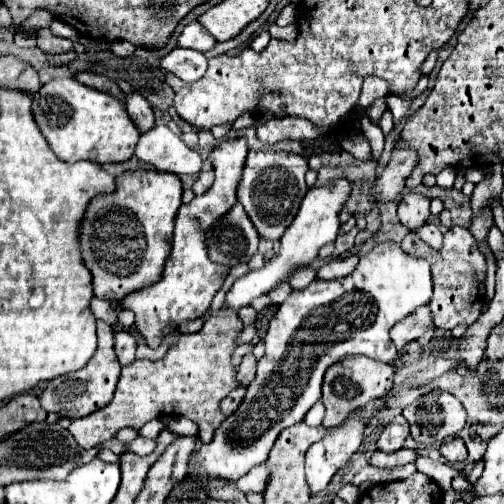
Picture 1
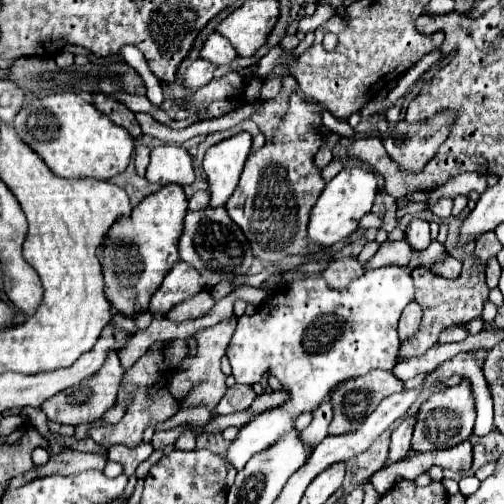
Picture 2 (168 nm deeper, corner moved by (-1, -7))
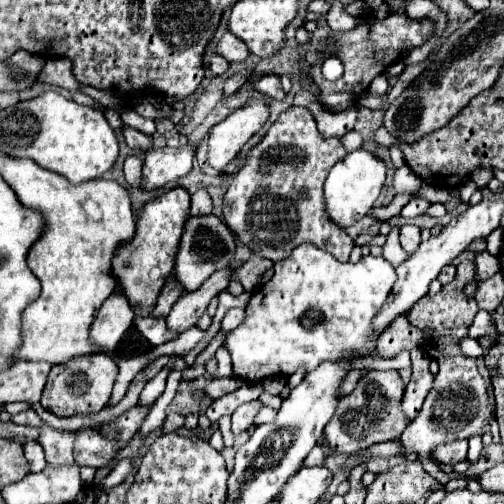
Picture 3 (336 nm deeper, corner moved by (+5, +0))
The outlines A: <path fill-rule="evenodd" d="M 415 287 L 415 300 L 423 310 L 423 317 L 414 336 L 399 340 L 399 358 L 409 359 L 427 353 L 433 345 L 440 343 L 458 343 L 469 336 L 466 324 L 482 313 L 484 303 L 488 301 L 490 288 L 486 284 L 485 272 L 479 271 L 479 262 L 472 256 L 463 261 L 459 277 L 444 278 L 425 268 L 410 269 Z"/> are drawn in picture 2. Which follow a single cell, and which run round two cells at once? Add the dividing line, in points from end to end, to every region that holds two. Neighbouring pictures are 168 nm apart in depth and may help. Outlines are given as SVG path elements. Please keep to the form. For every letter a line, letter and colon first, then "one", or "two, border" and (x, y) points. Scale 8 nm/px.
A: two, border (464, 326), (456, 324), (444, 328), (437, 336), (438, 342)

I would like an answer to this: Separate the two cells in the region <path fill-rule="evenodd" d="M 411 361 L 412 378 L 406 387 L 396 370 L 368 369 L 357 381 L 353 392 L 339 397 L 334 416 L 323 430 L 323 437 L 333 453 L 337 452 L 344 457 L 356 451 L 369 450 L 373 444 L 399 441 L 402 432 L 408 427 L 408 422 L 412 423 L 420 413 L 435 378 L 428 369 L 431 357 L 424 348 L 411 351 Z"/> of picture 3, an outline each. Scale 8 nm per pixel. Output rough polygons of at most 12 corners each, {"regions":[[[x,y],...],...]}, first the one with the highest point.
{"regions":[[[424,348],[411,351],[412,378],[405,387],[401,413],[412,423],[435,378]],[[368,369],[323,430],[344,457],[399,441],[396,370]]]}

